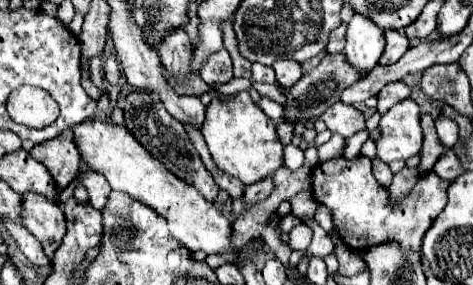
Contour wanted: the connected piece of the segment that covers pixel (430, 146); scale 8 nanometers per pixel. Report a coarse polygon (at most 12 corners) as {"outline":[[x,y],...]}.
{"outline":[[422,117],[424,147],[420,175],[432,171],[444,153],[436,139],[432,117]]}

